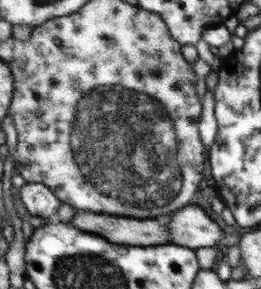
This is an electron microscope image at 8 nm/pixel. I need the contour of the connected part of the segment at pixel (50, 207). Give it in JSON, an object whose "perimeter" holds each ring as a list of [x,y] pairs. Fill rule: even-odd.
{"perimeter":[[[25,183],[20,189],[20,197],[30,216],[37,215],[49,221],[56,219],[56,212],[62,203],[51,189],[37,183]]]}

